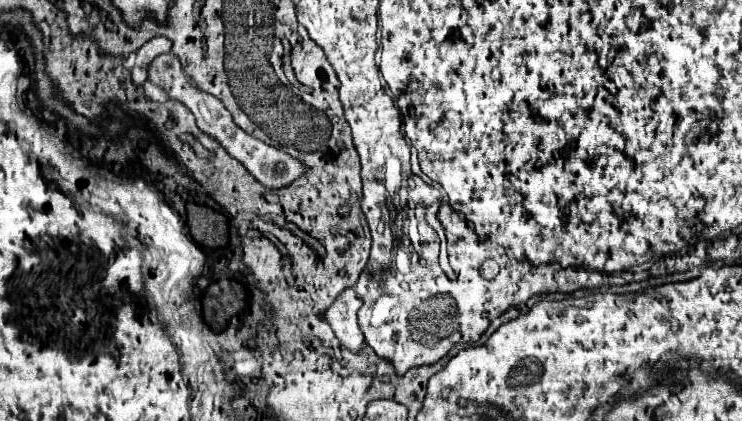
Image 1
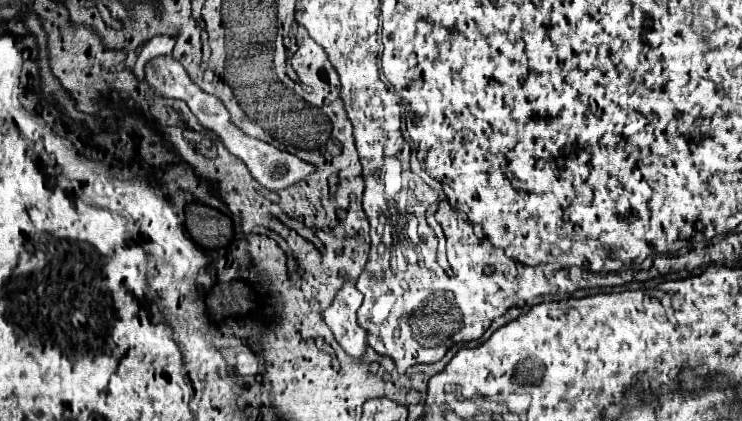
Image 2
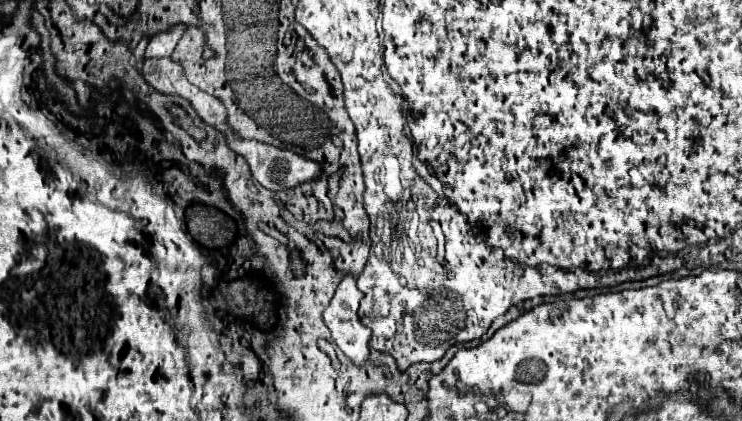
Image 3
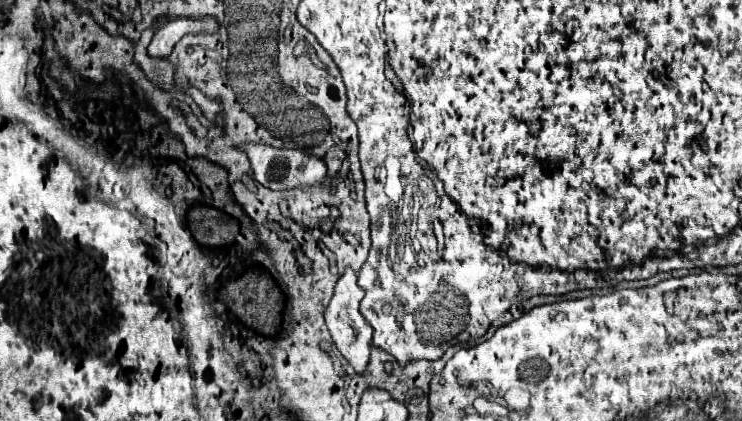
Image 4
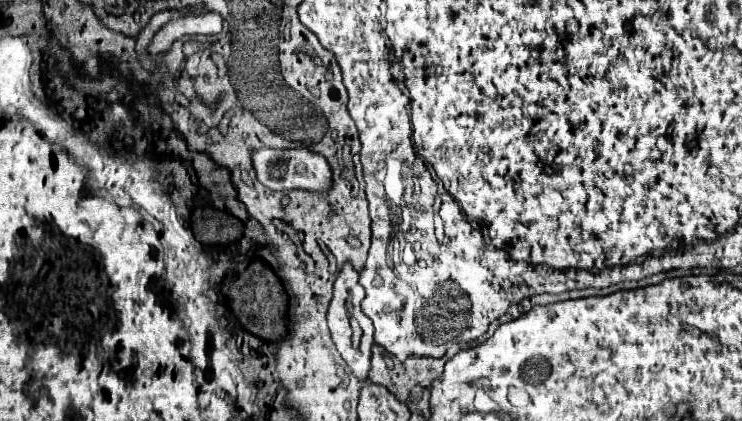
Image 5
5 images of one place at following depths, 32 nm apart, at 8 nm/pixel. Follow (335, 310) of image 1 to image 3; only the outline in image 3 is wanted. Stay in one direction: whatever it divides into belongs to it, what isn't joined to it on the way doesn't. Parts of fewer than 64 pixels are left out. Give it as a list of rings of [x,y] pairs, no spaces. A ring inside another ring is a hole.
[[[346,274],[338,284],[330,306],[324,310],[324,322],[330,328],[334,342],[358,368],[368,362],[368,340],[372,336],[358,316],[358,304],[362,296],[364,294],[356,288],[356,276]]]

